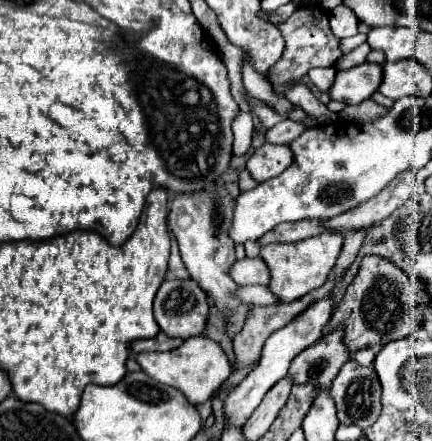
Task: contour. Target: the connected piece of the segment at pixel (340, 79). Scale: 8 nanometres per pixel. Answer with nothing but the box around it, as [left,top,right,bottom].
[328,63,384,105]

